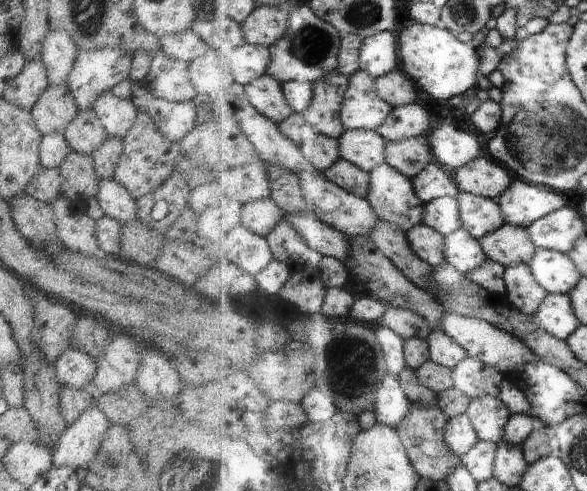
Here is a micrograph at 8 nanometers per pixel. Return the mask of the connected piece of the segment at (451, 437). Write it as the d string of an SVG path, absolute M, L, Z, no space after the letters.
M468 413L450 419L446 433L445 445L448 452L455 453L461 458L482 439Z

